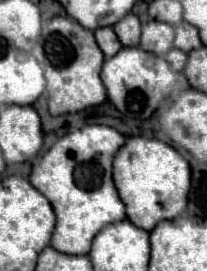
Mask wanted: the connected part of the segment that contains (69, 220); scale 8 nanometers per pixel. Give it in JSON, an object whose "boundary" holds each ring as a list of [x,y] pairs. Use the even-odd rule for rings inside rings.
{"boundary":[[[84,126],[62,136],[30,174],[30,184],[42,192],[56,214],[54,250],[64,254],[88,254],[94,236],[112,222],[124,220],[124,202],[112,180],[114,154],[124,146],[124,136],[110,126]]]}

